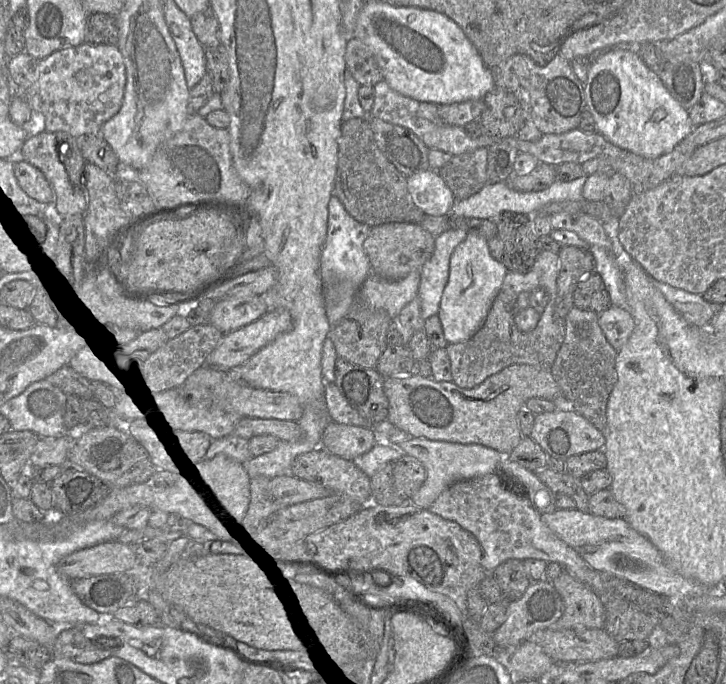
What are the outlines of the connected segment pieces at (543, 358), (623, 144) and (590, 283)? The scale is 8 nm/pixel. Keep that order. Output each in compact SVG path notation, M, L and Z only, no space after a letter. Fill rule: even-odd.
M542 250L529 272L506 274L481 328L467 341L446 346L452 381L458 387L472 389L515 364L551 370L565 338L565 319L555 314L559 271L559 254Z
M615 50L601 56L591 64L584 89L587 109L594 117L597 132L614 145L639 156L656 159L670 153L679 142L697 127L690 118L689 110L686 110L671 95L658 75L642 61L635 51Z
M597 272L587 274L577 283L573 294L573 305L597 314L611 306L609 294Z

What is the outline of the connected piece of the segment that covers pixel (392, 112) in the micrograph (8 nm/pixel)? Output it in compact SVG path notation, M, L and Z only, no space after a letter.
M384 80L375 84L373 88L375 92L374 103L368 114L385 122L411 130L430 149L439 149L451 155L459 155L474 151L479 147L488 148L490 145L505 139L487 134L473 138L465 131L464 126L455 126L445 123L438 113L438 104L422 102L404 96L393 90Z

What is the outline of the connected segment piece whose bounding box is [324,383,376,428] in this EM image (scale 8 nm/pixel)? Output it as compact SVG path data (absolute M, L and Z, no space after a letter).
M335 383L326 384L324 400L330 419L347 425L373 428L376 424L370 423L362 417L343 397Z

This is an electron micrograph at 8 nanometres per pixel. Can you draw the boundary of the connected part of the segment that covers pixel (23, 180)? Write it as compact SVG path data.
M24 159L14 165L14 175L25 193L42 203L53 203L55 192L44 174Z

